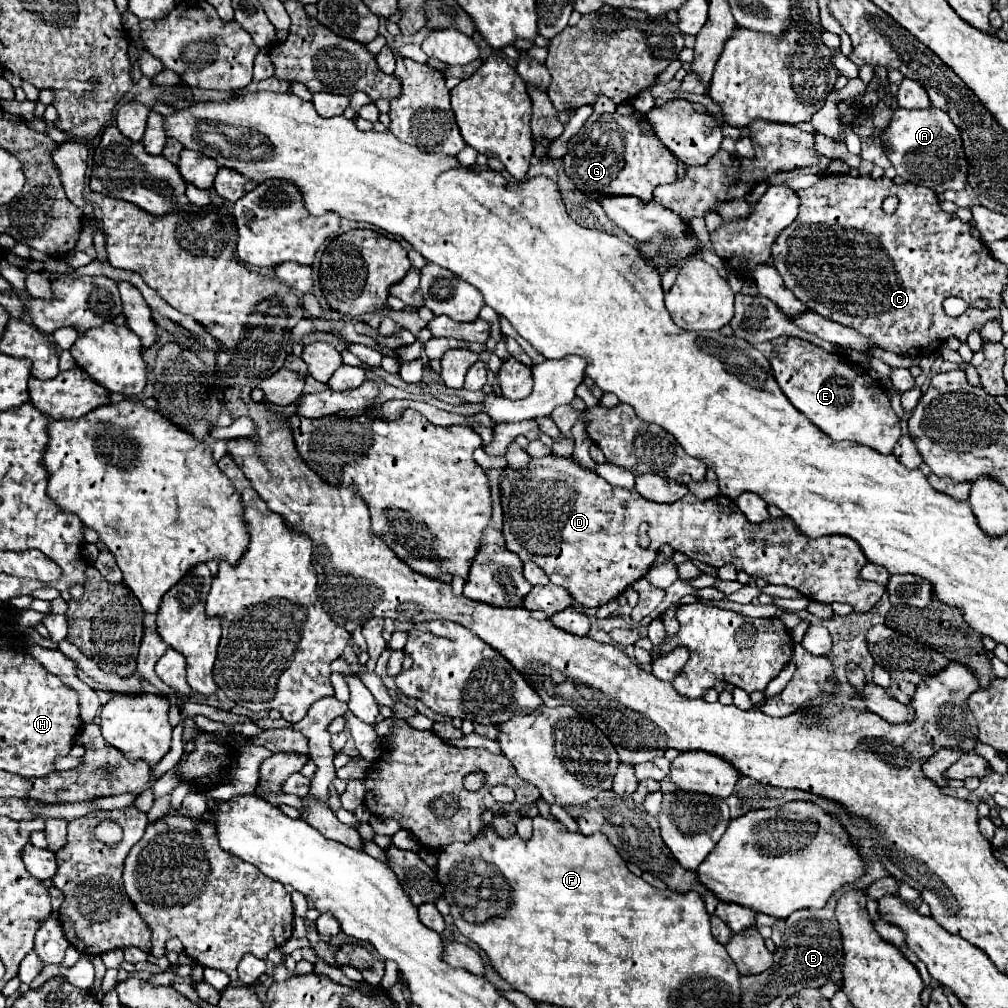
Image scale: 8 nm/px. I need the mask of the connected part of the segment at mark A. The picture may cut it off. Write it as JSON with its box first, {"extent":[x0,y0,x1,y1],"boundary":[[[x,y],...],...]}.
{"extent":[880,107,966,193],"boundary":[[[936,107],[926,109],[896,109],[890,125],[880,135],[880,143],[888,147],[886,155],[900,177],[914,185],[924,185],[936,193],[948,189],[962,191],[966,181],[966,157],[962,151],[960,131],[950,123],[950,117]]]}

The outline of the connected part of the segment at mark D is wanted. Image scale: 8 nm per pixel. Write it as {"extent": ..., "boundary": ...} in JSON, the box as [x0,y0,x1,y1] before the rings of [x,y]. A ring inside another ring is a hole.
{"extent":[500,455,884,611],"boundary":[[[548,455],[540,459],[530,459],[526,467],[512,469],[504,467],[500,477],[500,503],[504,511],[504,541],[506,549],[516,553],[524,563],[532,561],[544,569],[548,579],[554,585],[564,587],[576,605],[582,607],[602,607],[608,601],[616,599],[626,587],[634,581],[642,579],[652,567],[658,549],[662,545],[670,545],[674,551],[688,555],[694,561],[702,561],[716,569],[732,563],[736,571],[744,571],[750,577],[766,579],[772,585],[788,585],[798,593],[812,601],[820,603],[850,603],[854,611],[870,611],[878,599],[884,595],[882,585],[874,581],[862,581],[858,577],[860,569],[868,563],[862,555],[860,547],[856,547],[854,539],[832,535],[822,539],[806,539],[790,519],[770,519],[770,523],[750,525],[746,523],[742,511],[736,507],[732,499],[722,495],[700,501],[692,493],[684,495],[676,503],[660,505],[648,499],[642,499],[634,489],[622,489],[606,483],[594,471],[580,467],[572,457]],[[640,523],[648,523],[650,547],[638,547],[638,527]]]}

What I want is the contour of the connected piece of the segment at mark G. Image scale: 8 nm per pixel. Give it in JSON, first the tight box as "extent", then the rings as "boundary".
{"extent":[562,113,676,203],"boundary":[[[620,113],[592,115],[580,133],[576,133],[568,143],[568,153],[562,159],[566,175],[574,181],[578,191],[590,199],[598,197],[624,197],[634,195],[644,203],[654,201],[654,189],[658,185],[676,181],[676,159],[658,143],[654,131],[636,115],[622,117]]]}

